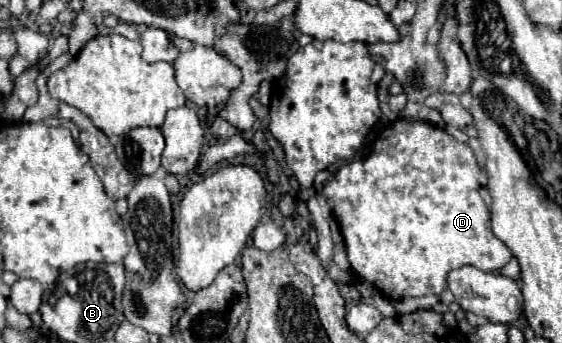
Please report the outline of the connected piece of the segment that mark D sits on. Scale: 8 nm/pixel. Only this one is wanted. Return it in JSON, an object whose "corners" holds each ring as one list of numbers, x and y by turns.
{"corners":[[423,84,419,90,421,90,421,94,415,94,415,96,407,94,407,104,402,110,401,116,399,115,394,123,385,125,385,128,382,126,382,131,373,142,373,151,365,157,365,160,353,160,349,164,341,166,333,178,323,186,323,194,327,196,327,206,331,208,333,216,339,222,339,230,341,230,341,236,345,240,347,258,352,271,362,281,370,282,375,288,379,288,385,294,385,298,389,298,389,300,401,300,407,296,417,298,417,296,427,296,427,294,441,294,447,288,447,274,451,270,469,264,469,266,475,266,475,268,485,270,485,272,497,272,511,258,511,252,507,250,507,246,499,238,495,238,495,234,491,232,491,224,489,224,491,197,487,187,485,187,485,172,477,166,477,160,475,160,471,148,467,144,457,142,455,138,451,138,445,132,445,122,442,117,439,118,441,116,439,112,425,105,424,101,431,94,425,94]]}

